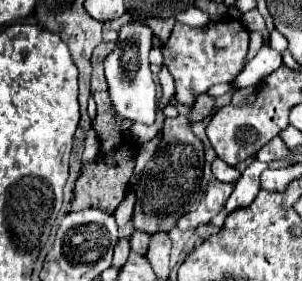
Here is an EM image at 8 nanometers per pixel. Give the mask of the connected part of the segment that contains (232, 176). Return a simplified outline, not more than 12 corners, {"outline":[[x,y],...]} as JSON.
{"outline":[[222,158],[212,162],[212,172],[222,182],[236,182],[240,170]]}

